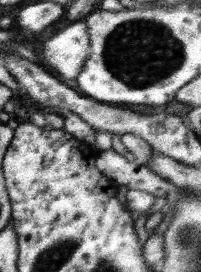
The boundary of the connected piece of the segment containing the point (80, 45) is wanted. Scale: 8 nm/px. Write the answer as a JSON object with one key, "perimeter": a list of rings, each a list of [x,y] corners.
{"perimeter":[[[77,21],[43,42],[39,58],[51,66],[64,82],[73,84],[89,56],[90,42],[87,24]]]}

